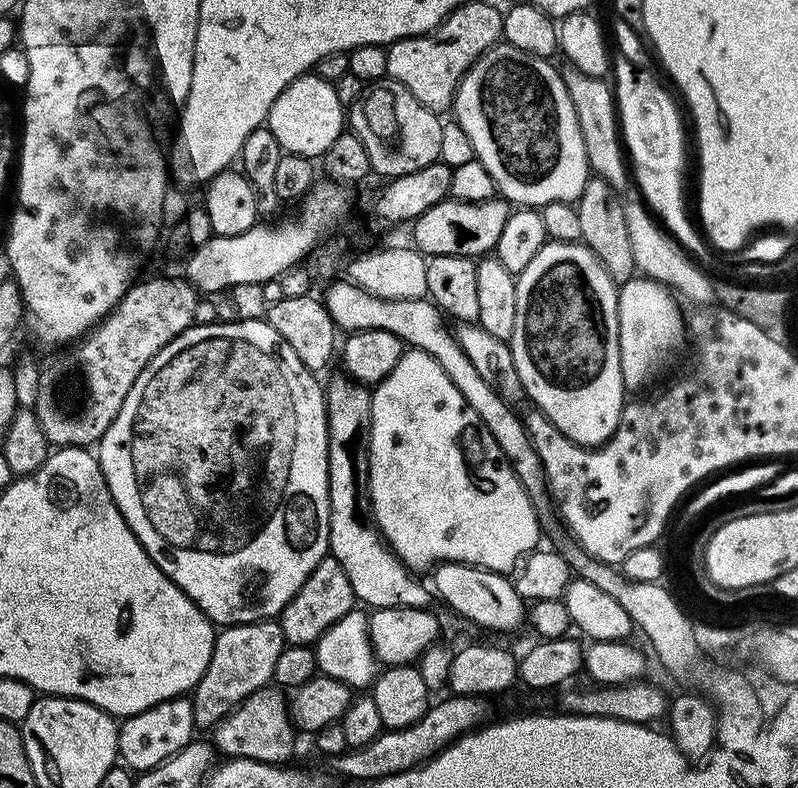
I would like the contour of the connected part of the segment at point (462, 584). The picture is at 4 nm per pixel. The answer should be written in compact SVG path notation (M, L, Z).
M441 562L436 565L431 576L434 592L436 587L445 606L453 608L462 619L480 628L489 628L492 632L512 632L520 623L525 623L526 601L505 573L491 572L488 568L478 568L471 564Z

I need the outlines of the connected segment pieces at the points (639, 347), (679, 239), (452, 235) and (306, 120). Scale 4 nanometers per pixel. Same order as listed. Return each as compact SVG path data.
M633 278L627 280L625 284L619 285L618 291L620 297L618 298L618 326L620 327L620 361L622 362L622 378L624 379L625 389L632 390L632 388L640 388L668 359L672 356L672 351L679 346L680 343L685 343L686 340L686 320L682 315L680 317L680 310L676 306L677 299L673 296L673 293L669 291L665 285L660 284L656 280L650 280L647 278Z
M626 60L615 61L614 95L617 99L617 109L621 121L622 140L629 156L634 180L644 196L647 207L666 224L665 229L675 238L675 241L685 250L702 258L708 251L701 235L692 228L684 210L684 192L682 190L682 174L684 172L684 134L680 116L669 94L656 82L648 79L646 73L635 70Z
M446 198L442 202L438 202L434 206L430 206L430 210L426 210L421 216L416 217L412 228L412 240L417 252L424 253L425 257L434 256L470 256L473 258L484 258L495 249L498 237L502 234L502 230L506 227L506 222L510 215L510 205L503 198L493 198L491 200L483 200L477 204L471 204L465 200L457 200L455 198Z
M305 74L293 84L288 84L282 94L270 106L270 114L266 127L278 138L285 153L307 156L311 158L323 157L324 151L338 138L346 128L346 108L340 105L340 96L336 93L336 84L327 84L321 76Z

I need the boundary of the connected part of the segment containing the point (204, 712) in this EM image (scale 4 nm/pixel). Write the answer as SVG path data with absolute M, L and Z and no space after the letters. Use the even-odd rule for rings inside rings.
M276 618L221 627L216 633L214 650L210 654L210 666L206 666L206 674L202 674L190 693L197 729L212 730L235 711L244 699L260 688L269 687L273 683L278 658L285 647L284 626Z

